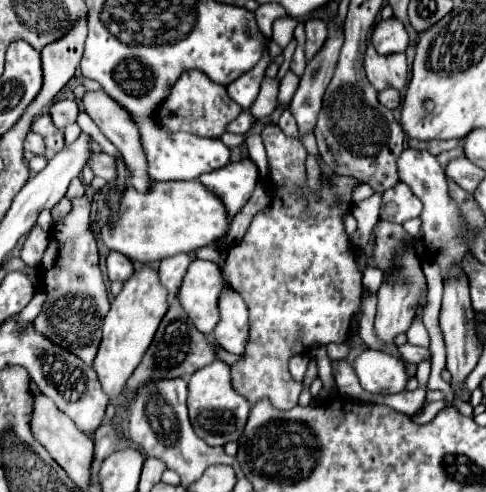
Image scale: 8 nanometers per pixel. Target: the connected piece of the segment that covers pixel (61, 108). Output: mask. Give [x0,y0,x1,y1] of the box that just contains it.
[49,100,79,128]

